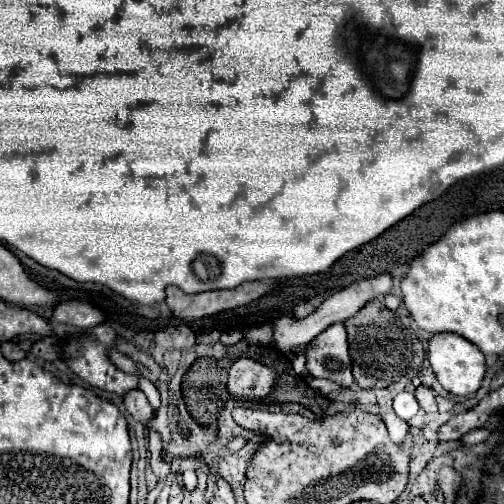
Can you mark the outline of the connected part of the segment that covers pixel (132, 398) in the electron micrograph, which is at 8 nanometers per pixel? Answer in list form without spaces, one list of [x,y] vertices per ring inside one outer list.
[[[132,390],[124,396],[124,406],[126,410],[132,414],[132,418],[140,424],[148,424],[154,418],[154,410],[148,402],[148,398],[144,396],[142,390]]]

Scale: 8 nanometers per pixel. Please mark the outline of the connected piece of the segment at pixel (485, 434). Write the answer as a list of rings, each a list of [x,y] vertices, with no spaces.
[[[485,428],[474,429],[462,438],[462,442],[464,442],[466,446],[474,446],[474,444],[480,444],[481,442],[486,441],[491,433],[492,432],[489,429]]]

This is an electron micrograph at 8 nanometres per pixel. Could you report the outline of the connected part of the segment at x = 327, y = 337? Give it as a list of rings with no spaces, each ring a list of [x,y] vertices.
[[[332,324],[306,346],[308,372],[314,378],[328,378],[342,386],[354,382],[348,356],[348,340],[344,324]]]

